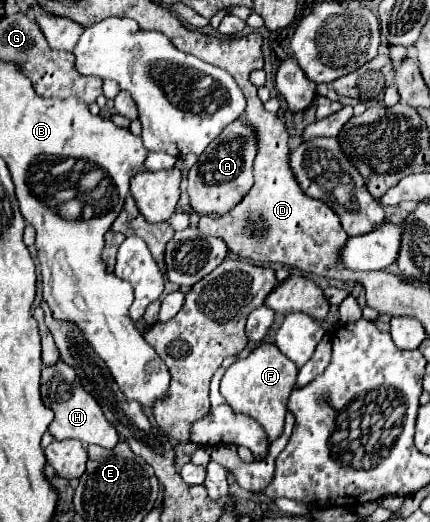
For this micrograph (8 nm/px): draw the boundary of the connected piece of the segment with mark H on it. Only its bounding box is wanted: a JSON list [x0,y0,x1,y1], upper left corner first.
[40,360,118,448]

